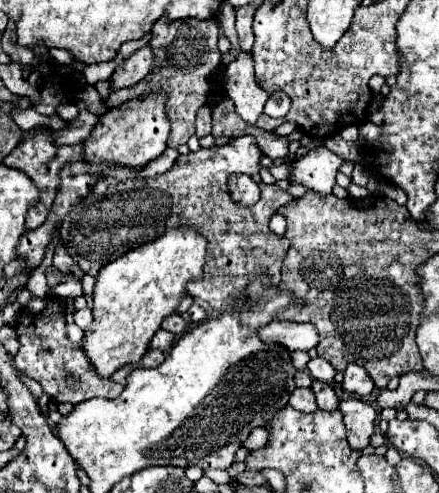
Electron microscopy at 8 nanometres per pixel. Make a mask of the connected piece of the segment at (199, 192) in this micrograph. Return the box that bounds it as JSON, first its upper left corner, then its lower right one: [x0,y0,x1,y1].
[60,135,296,311]

